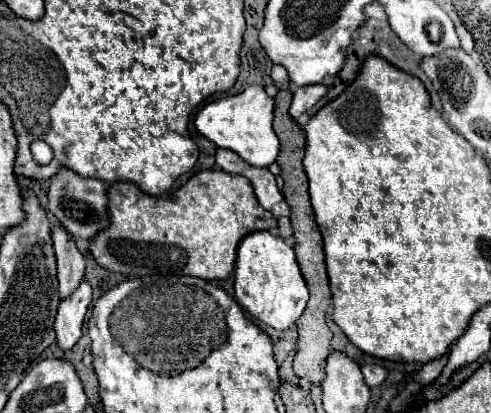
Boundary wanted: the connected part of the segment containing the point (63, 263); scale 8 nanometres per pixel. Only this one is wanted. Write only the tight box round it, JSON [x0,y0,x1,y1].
[52,227,86,297]

